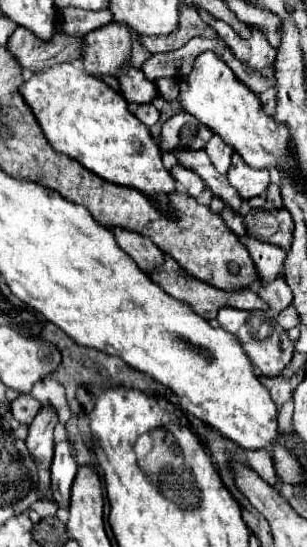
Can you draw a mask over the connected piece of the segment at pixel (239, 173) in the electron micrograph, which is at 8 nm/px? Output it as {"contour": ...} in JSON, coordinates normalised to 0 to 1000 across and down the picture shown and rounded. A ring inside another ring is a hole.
{"contour":[[[762,280],[756,302],[743,313],[749,338],[782,353],[788,364],[821,364],[834,356],[853,356],[879,338],[879,313],[873,309],[827,309],[801,302],[801,294]]]}

